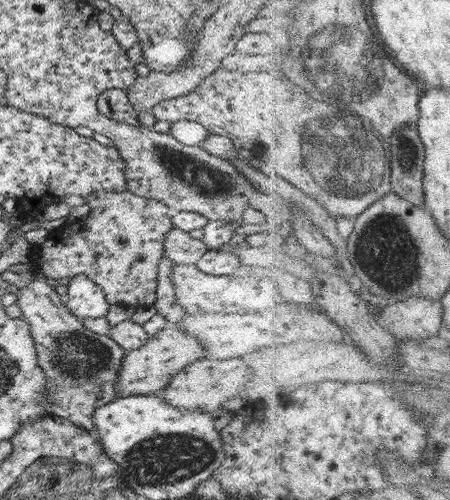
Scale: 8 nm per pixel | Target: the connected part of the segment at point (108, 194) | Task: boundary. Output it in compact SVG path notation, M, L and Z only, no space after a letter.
M101 189L84 199L88 201L88 215L48 232L44 243L32 246L29 263L46 278L71 278L83 273L102 288L109 305L152 306L164 235L172 228L171 210L127 189L118 192Z

